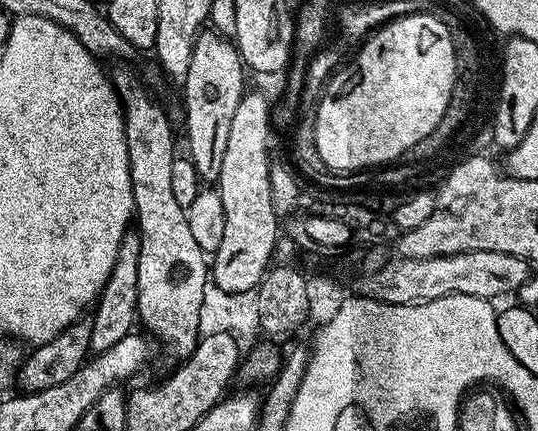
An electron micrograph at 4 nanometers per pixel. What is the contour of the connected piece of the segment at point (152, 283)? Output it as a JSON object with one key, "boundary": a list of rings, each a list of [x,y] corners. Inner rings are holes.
{"boundary":[[[118,65],[118,68],[112,71],[112,82],[118,90],[118,97],[122,101],[126,117],[126,144],[134,194],[136,230],[142,236],[138,318],[141,326],[146,326],[145,330],[155,340],[158,338],[162,342],[168,358],[185,361],[197,349],[200,338],[198,331],[200,305],[208,286],[208,255],[196,245],[195,238],[191,234],[191,226],[188,225],[186,208],[176,202],[172,190],[172,161],[176,157],[176,151],[174,151],[174,129],[170,125],[170,119],[166,116],[165,109],[146,92],[145,85],[126,67],[129,66]]]}

